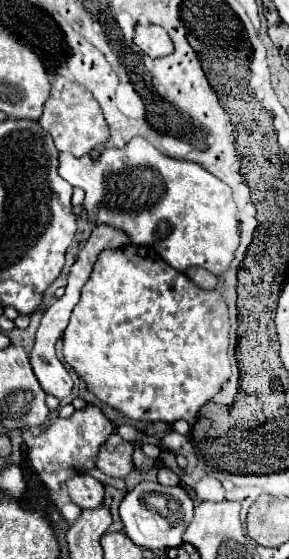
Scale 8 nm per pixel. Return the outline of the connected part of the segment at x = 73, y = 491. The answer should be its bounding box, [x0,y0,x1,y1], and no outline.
[65,475,103,509]

